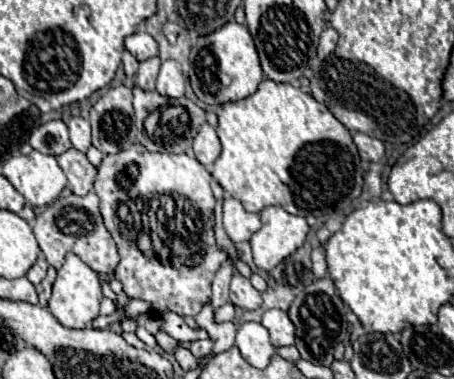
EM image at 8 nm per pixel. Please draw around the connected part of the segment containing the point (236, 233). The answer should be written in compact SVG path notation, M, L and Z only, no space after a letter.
M236 198L224 200L224 230L232 242L250 240L250 236L260 228L260 216L250 214Z

